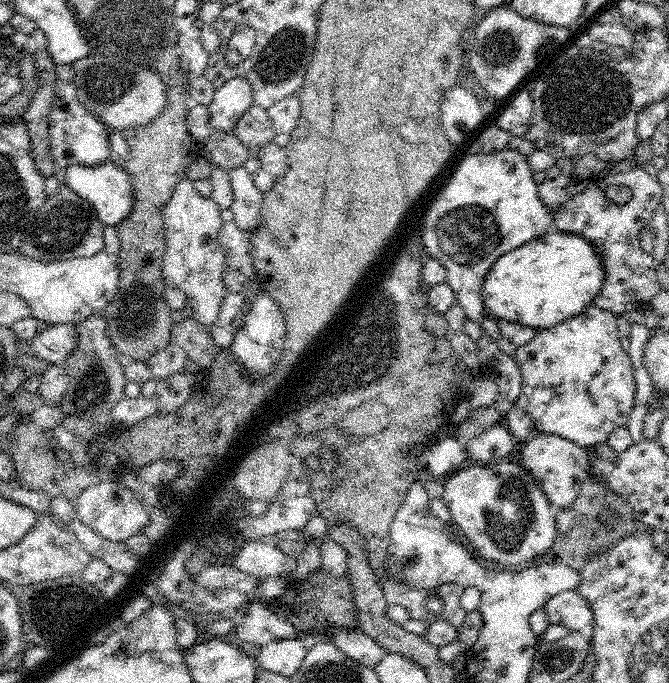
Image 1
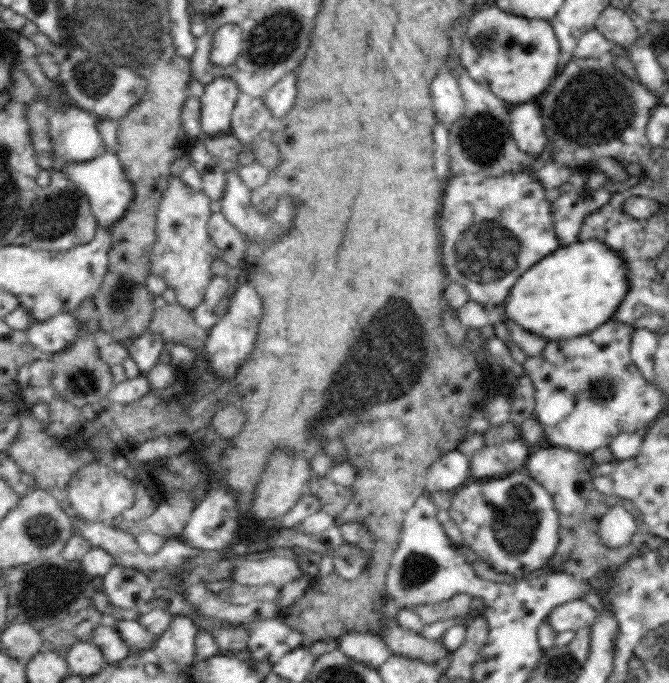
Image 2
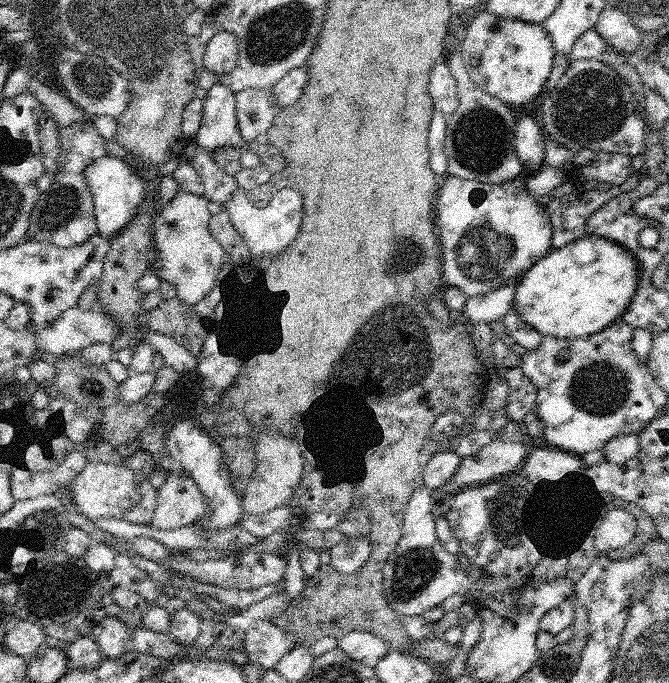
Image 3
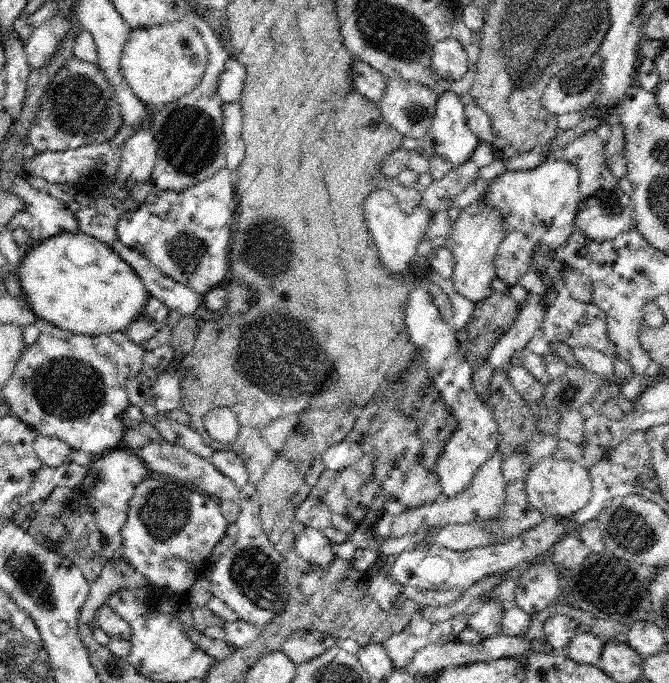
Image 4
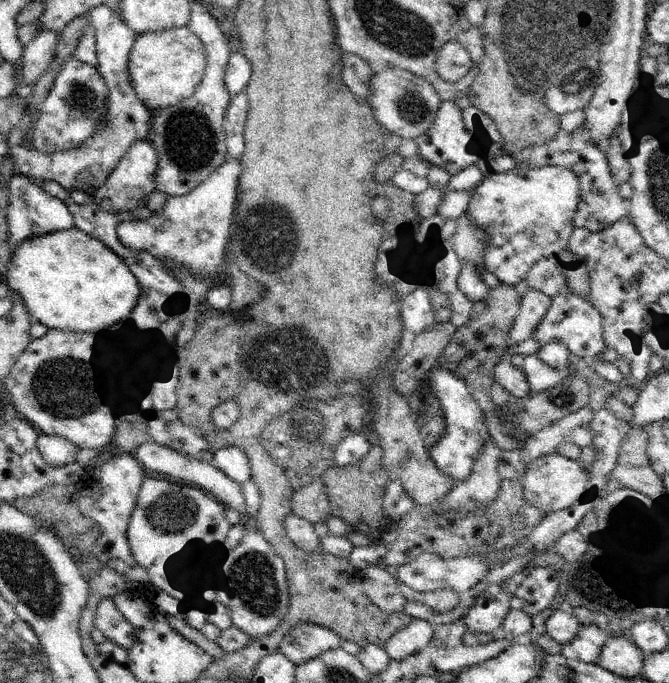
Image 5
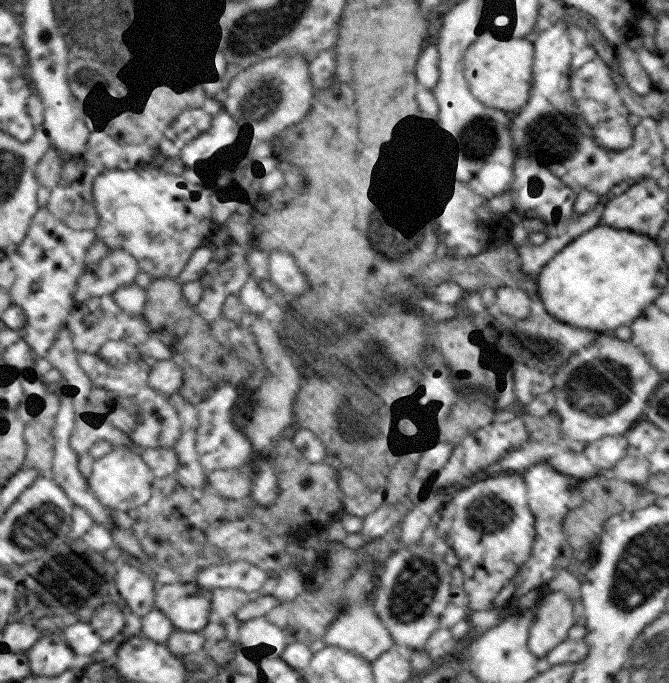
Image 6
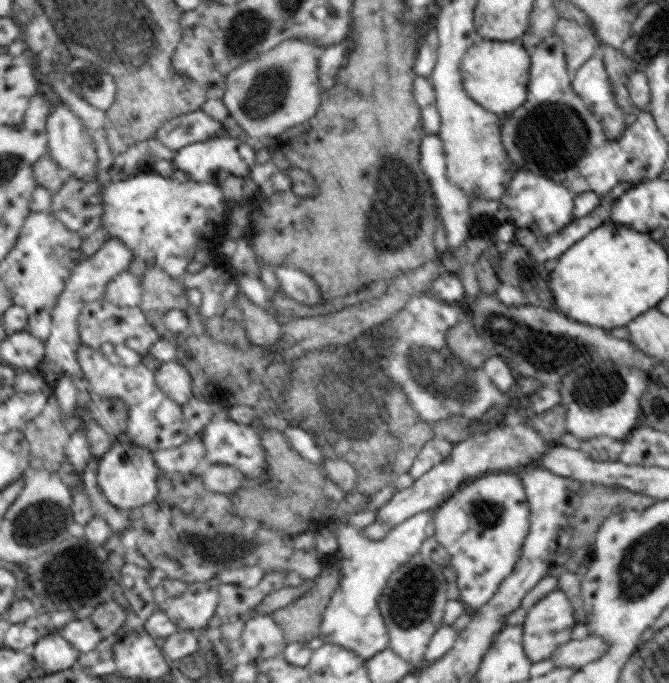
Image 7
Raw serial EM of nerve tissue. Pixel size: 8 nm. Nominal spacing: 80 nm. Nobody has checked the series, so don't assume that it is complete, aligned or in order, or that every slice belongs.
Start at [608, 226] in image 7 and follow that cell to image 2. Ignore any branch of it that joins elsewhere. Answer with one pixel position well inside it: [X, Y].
[575, 289]

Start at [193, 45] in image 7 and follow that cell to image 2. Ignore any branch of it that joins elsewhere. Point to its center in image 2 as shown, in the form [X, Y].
[276, 22]

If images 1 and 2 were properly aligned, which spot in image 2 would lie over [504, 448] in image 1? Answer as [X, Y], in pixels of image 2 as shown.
[516, 459]

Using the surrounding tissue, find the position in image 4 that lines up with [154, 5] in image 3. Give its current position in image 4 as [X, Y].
[514, 5]

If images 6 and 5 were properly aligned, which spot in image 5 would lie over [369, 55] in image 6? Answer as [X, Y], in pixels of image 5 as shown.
[299, 55]

